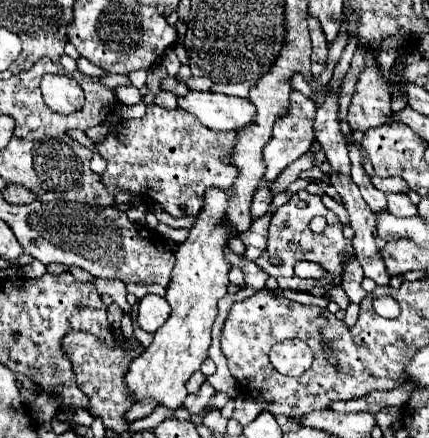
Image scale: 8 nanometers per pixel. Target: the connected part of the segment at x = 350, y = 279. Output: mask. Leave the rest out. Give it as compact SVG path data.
M350 258L350 262L346 262L346 274L342 274L342 288L346 290L346 294L350 296L350 300L354 304L360 304L360 300L366 296L364 288L360 286L364 274L362 274L362 266L358 266L356 258Z

